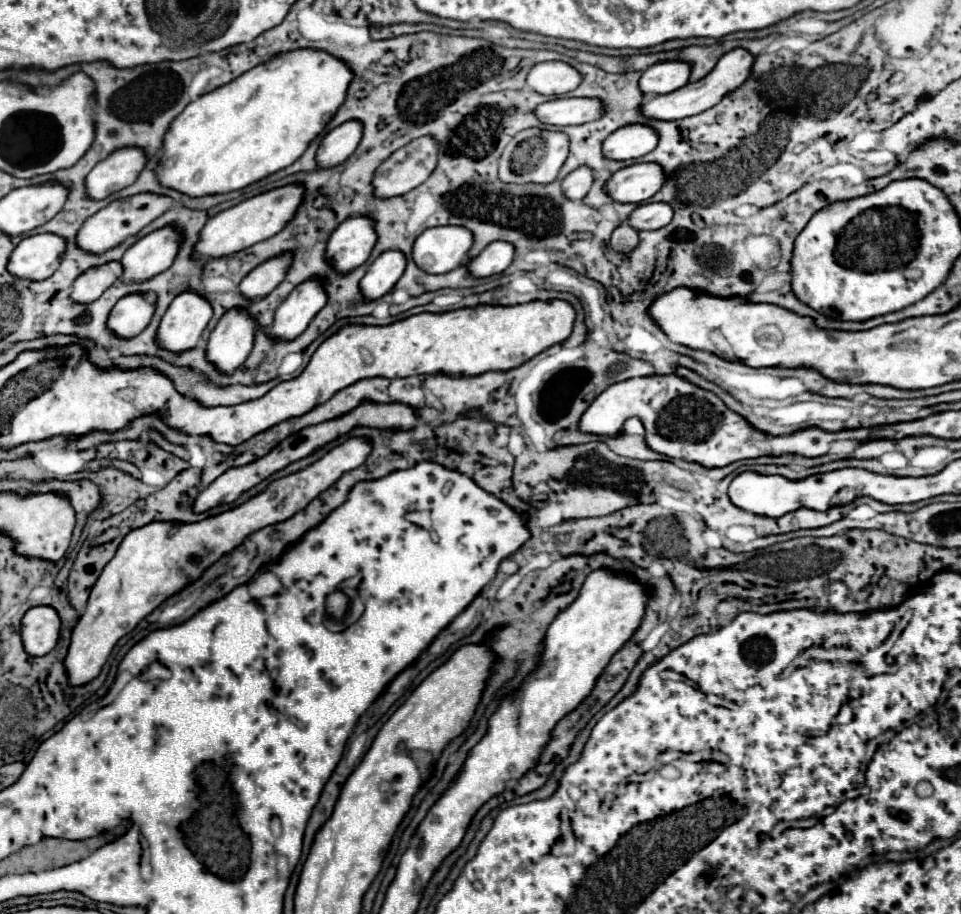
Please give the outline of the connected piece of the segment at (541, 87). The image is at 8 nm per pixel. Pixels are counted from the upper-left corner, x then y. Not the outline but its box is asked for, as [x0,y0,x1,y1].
[526,62,582,96]

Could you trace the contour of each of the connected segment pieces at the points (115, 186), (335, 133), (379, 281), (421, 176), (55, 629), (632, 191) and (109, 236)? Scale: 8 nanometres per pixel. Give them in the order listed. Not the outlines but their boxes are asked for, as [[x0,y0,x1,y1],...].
[[86,150,146,200],[316,122,362,168],[360,250,406,302],[372,136,438,198],[22,606,60,656],[606,164,664,204],[76,194,174,254]]

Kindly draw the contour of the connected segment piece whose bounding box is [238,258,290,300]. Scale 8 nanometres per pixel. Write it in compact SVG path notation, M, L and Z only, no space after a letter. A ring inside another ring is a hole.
M272 258L270 262L264 262L262 266L254 268L242 282L240 282L240 294L246 296L248 300L260 300L264 296L268 296L278 282L282 282L282 278L286 276L286 266L290 266L290 262L286 262L286 258Z

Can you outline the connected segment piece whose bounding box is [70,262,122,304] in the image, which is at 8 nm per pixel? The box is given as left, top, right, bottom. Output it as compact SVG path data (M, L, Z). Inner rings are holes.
M110 262L104 266L98 266L94 270L86 270L86 274L78 276L72 288L72 302L76 304L90 304L102 296L102 292L114 284L122 276L122 266L118 262Z

